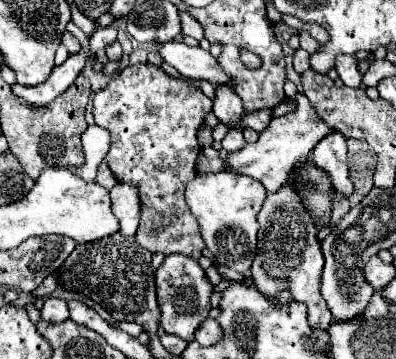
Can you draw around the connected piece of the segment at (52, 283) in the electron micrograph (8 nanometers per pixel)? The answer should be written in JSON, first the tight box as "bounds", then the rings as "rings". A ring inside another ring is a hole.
{"bounds":[33,274,59,296],"rings":[[[55,274],[47,276],[47,278],[43,280],[43,284],[41,284],[41,288],[37,288],[37,290],[33,292],[33,296],[47,296],[47,294],[51,294],[51,292],[57,288],[57,282],[59,282],[59,280],[55,280]]]}

